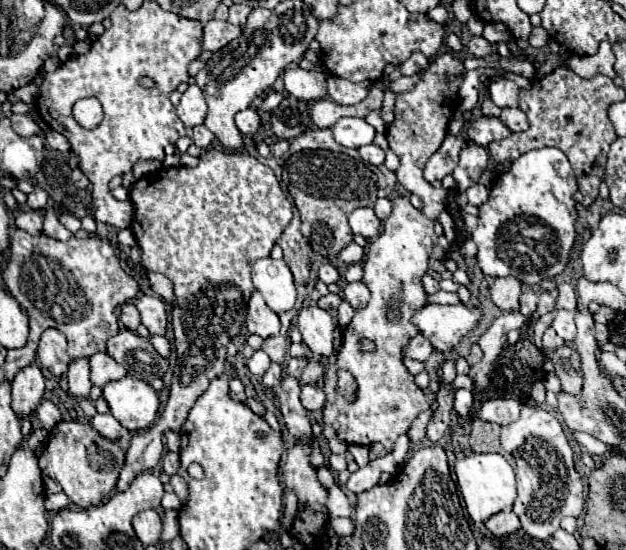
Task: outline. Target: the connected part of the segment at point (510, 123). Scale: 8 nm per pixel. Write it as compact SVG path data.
M504 108L500 114L500 120L512 130L512 132L524 132L528 130L528 118L520 108Z

